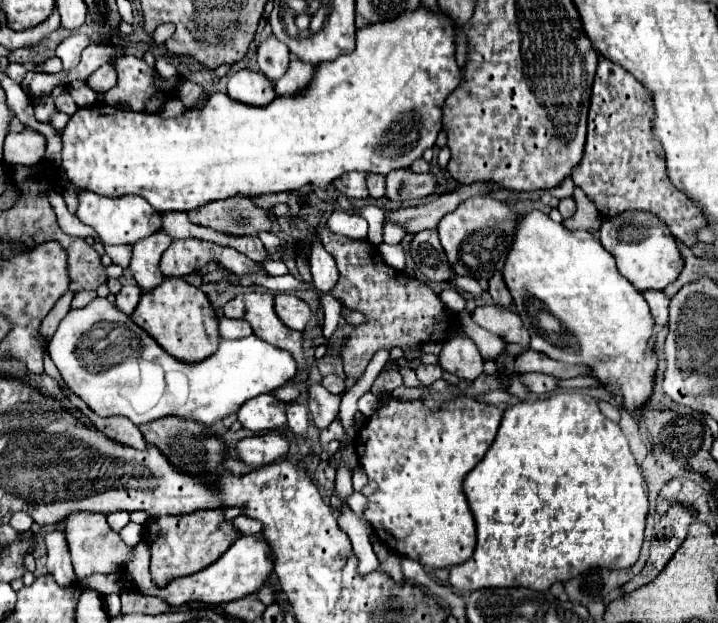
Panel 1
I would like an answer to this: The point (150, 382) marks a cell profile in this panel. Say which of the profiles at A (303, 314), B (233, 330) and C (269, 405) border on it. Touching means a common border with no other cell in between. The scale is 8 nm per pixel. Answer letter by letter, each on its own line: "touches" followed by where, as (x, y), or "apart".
A: apart
B: touches (235, 338)
C: touches (253, 397)

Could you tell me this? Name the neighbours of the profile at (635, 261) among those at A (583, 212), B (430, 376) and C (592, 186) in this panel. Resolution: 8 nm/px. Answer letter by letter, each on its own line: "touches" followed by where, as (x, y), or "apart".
A: touches (600, 226)
B: apart
C: touches (650, 213)

